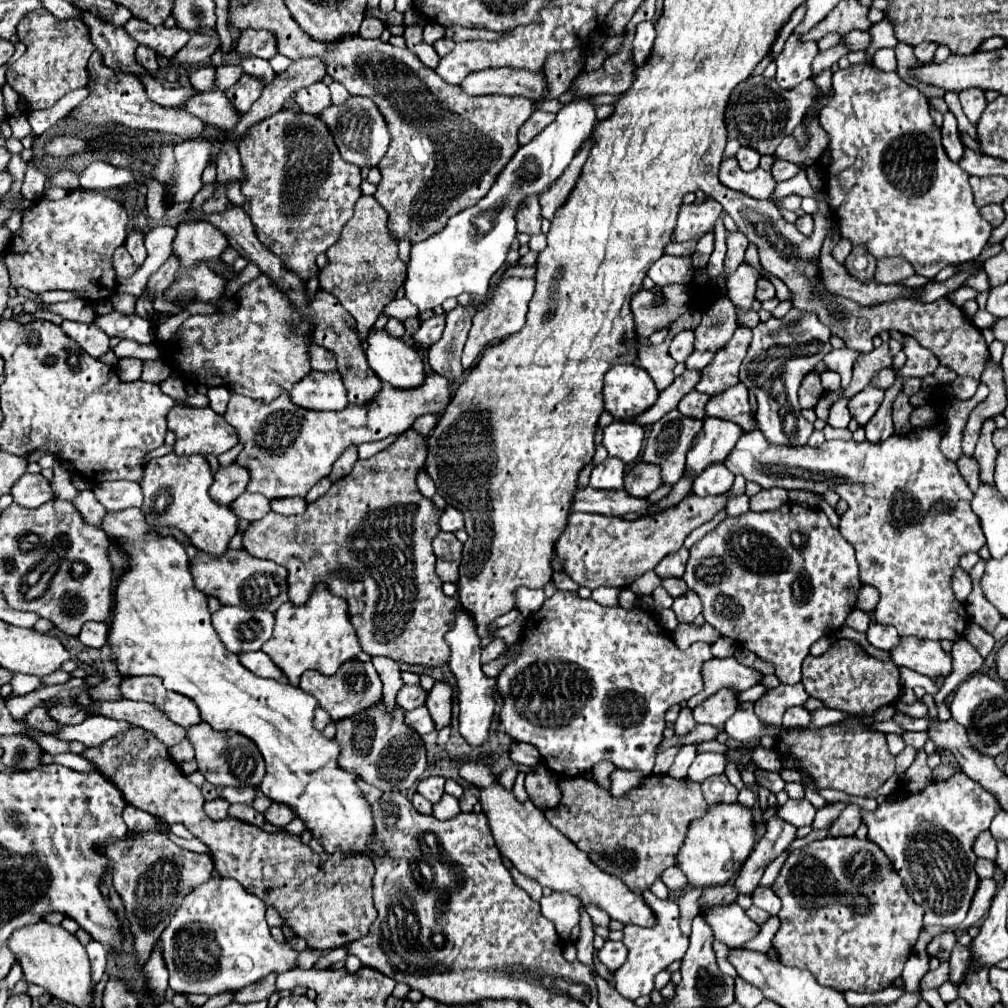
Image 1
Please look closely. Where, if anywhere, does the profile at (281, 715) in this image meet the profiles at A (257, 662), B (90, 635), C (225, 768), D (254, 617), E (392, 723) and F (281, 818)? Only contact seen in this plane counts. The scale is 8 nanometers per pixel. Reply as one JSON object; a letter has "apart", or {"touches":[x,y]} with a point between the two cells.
{"A":{"touches":[257,674]},"B":{"touches":[107,634]},"C":{"touches":[248,738]},"D":{"touches":[219,638]},"E":{"touches":[338,761]},"F":{"touches":[286,806]}}

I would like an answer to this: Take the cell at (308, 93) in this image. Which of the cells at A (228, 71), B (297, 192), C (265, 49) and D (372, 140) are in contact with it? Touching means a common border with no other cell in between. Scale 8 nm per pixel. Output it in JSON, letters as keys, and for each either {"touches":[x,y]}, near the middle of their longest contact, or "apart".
{"A":"apart","B":{"touches":[307,113]},"C":"apart","D":{"touches":[323,108]}}

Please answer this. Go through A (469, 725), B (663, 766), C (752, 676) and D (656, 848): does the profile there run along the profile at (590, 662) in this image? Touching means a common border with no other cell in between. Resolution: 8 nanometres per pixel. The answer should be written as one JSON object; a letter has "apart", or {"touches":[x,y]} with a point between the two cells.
{"A":{"touches":[496,685]},"B":{"touches":[654,762]},"C":{"touches":[701,677]},"D":{"touches":[572,777]}}

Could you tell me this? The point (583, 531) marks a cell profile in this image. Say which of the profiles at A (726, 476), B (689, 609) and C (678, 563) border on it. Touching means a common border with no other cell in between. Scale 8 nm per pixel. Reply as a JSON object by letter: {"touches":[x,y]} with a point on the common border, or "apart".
{"A":{"touches":[708,495]},"B":"apart","C":{"touches":[666,555]}}

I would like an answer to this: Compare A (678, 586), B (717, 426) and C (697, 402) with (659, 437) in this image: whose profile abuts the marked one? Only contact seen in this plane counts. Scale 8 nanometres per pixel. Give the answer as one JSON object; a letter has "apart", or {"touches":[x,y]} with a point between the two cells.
{"A":"apart","B":{"touches":[691,446]},"C":{"touches":[687,416]}}

